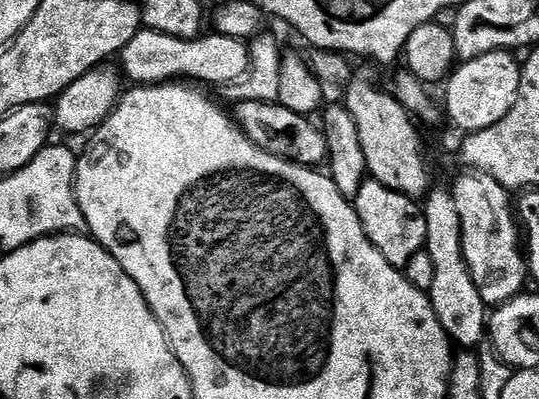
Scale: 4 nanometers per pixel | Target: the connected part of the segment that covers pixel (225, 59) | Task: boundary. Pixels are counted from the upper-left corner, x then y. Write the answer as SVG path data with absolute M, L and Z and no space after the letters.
M142 28L129 41L129 45L120 51L119 61L122 74L126 78L128 76L135 85L159 86L172 81L225 85L237 80L240 82L250 72L251 52L244 40L218 33L207 33L198 39L185 39Z

